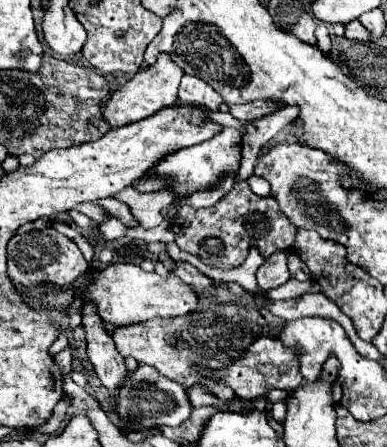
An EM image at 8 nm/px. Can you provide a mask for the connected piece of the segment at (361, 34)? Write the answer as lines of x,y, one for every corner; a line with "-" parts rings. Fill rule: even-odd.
354,20
345,25
344,36
346,38
362,42
367,42
370,39
368,31
364,28
364,26
362,26
362,24
360,24
358,20

